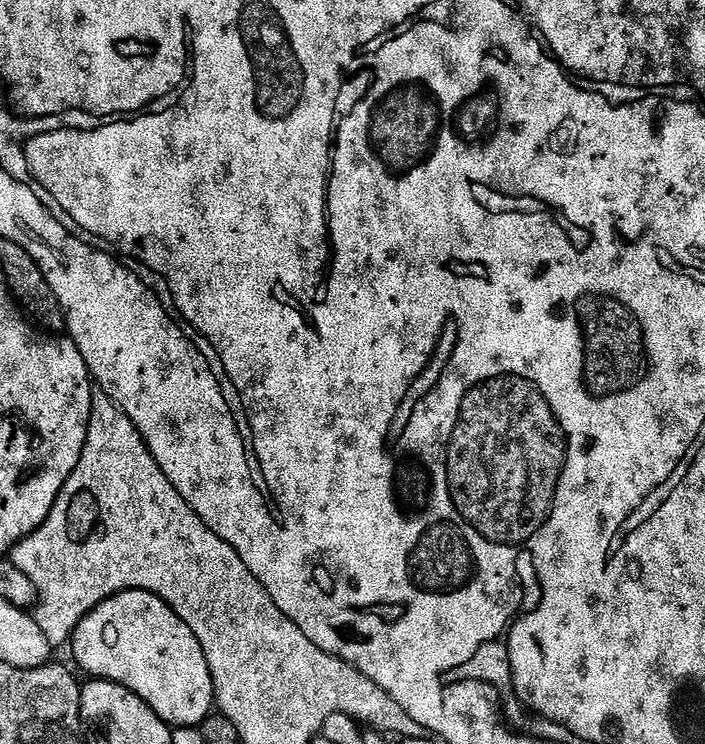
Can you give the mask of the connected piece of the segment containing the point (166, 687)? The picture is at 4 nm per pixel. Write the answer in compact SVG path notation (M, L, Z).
M134 588L104 600L93 612L86 614L86 618L80 620L70 641L71 648L77 662L89 672L89 677L112 680L130 689L138 694L138 698L145 700L169 726L196 728L203 724L207 716L213 715L212 679L206 654L198 638L194 638L194 630L190 630L190 626L186 626L186 622L174 614L166 601L154 594Z

